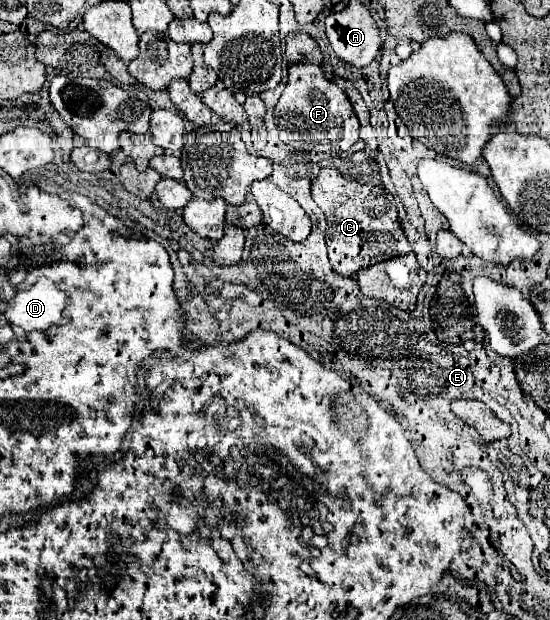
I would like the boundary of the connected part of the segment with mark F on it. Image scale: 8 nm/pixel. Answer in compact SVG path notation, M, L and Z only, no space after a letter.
M292 64L290 66L286 88L274 108L274 122L280 132L280 140L284 144L296 150L306 150L306 152L346 152L350 146L356 144L358 126L360 126L348 96L332 80L326 80L324 72L316 64Z

